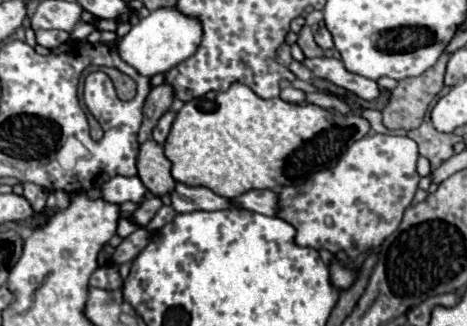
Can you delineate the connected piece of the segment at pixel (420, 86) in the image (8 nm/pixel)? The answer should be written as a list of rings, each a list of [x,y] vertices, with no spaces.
[[[444,53],[444,57],[440,57],[440,61],[420,77],[398,81],[396,91],[390,93],[390,99],[382,109],[382,121],[386,129],[410,131],[422,123],[430,101],[444,87],[448,57],[450,55]]]

